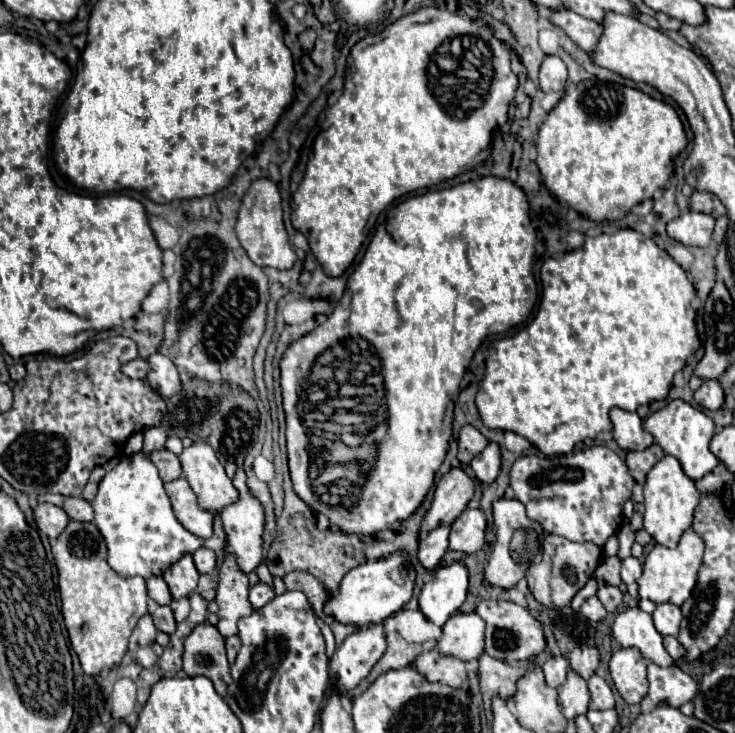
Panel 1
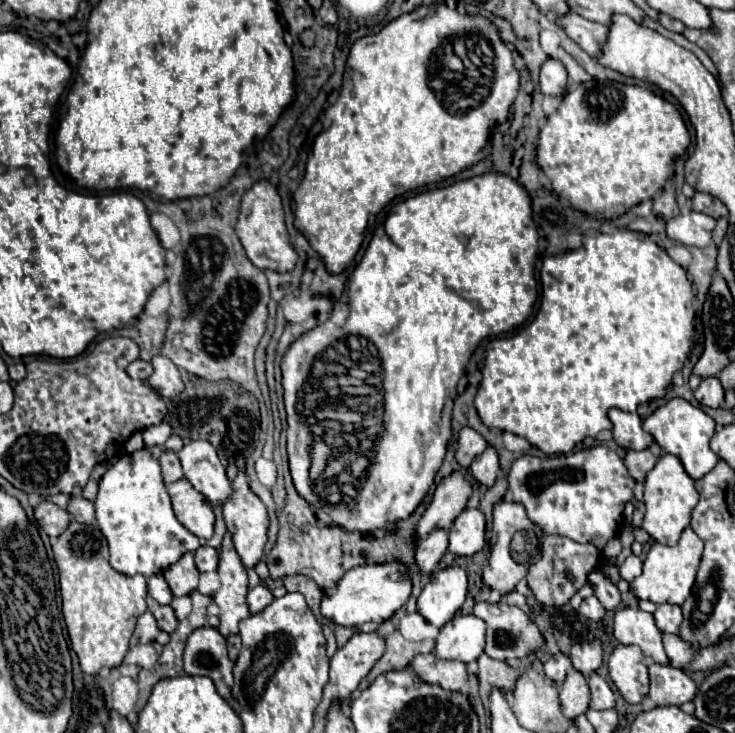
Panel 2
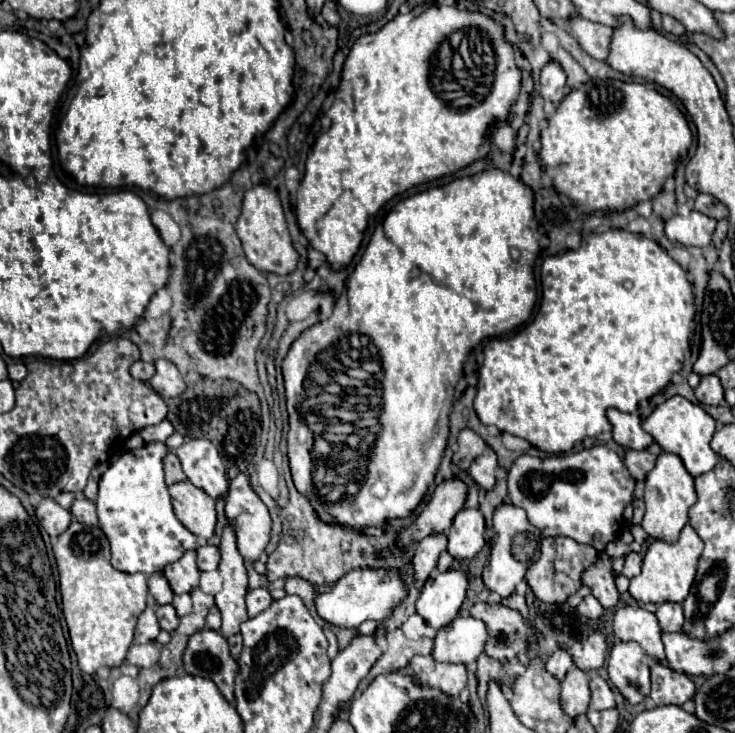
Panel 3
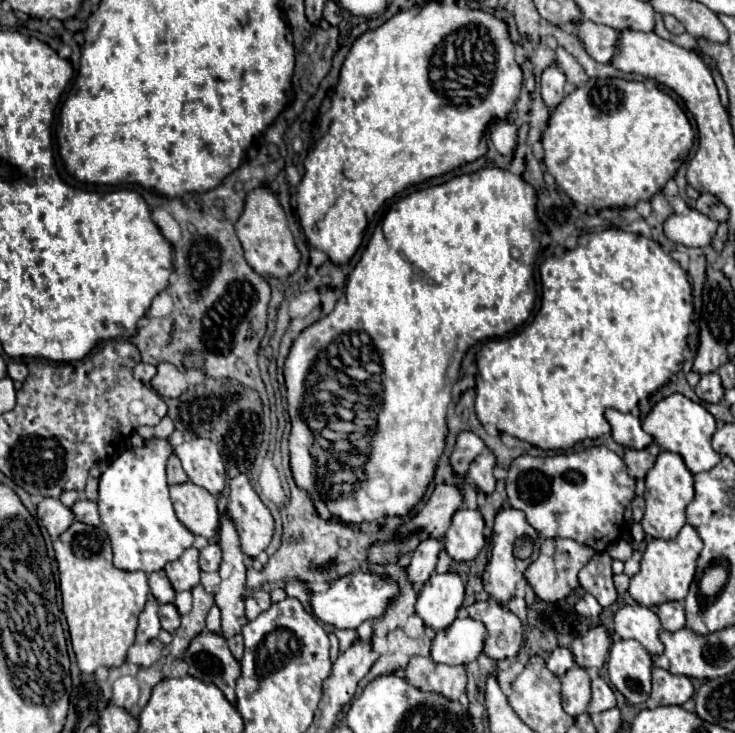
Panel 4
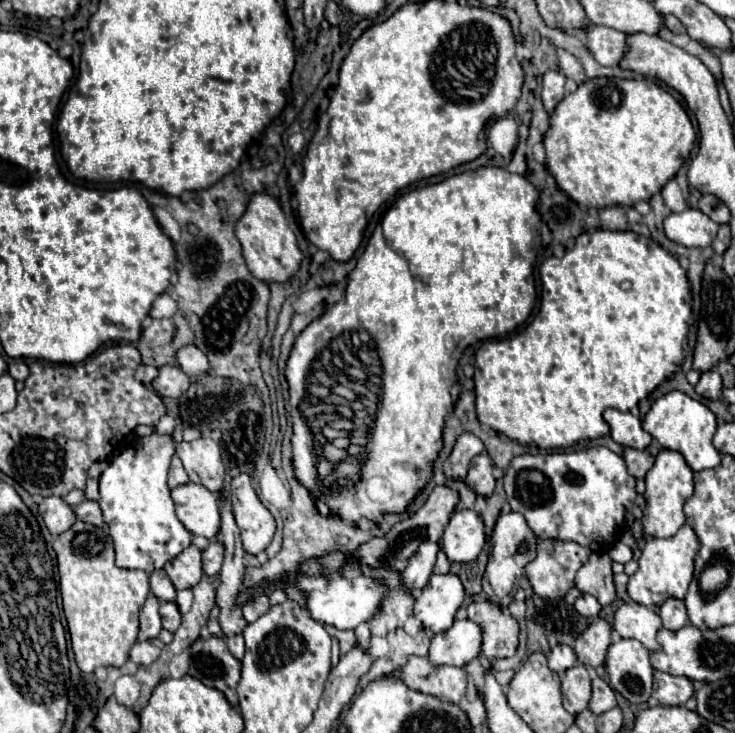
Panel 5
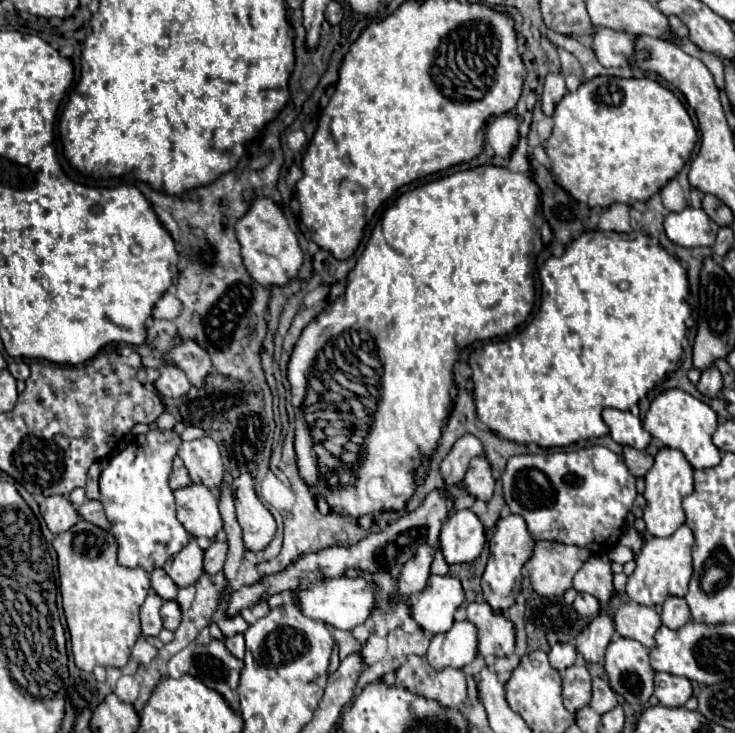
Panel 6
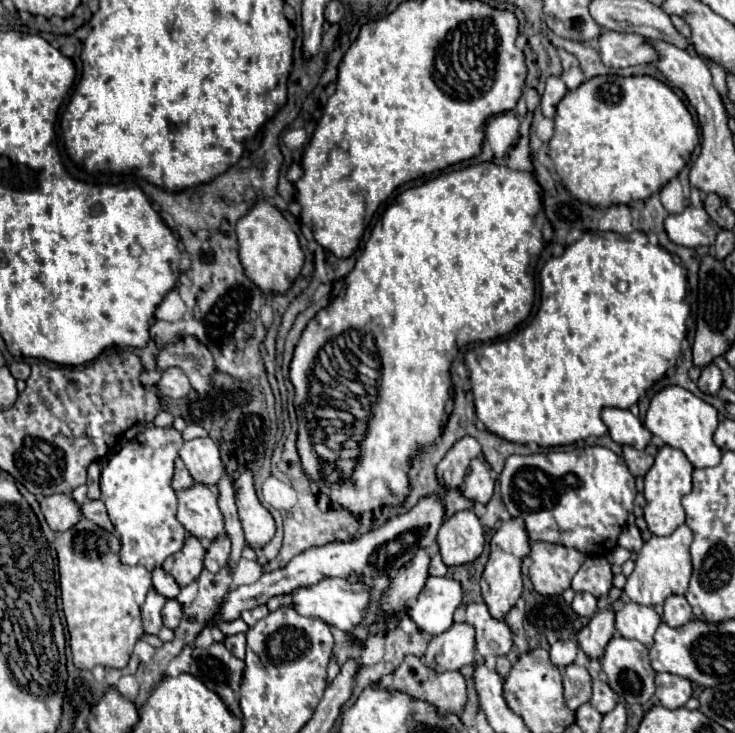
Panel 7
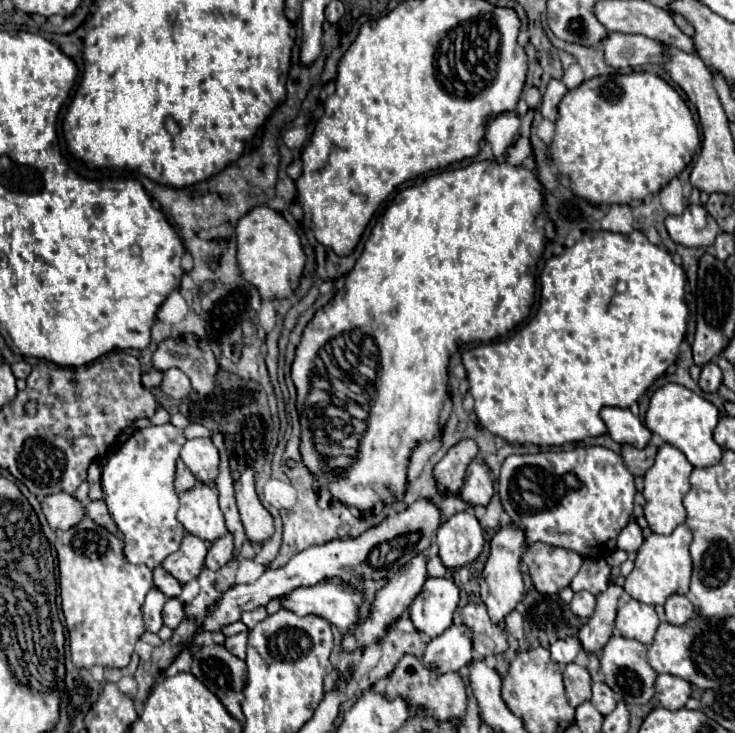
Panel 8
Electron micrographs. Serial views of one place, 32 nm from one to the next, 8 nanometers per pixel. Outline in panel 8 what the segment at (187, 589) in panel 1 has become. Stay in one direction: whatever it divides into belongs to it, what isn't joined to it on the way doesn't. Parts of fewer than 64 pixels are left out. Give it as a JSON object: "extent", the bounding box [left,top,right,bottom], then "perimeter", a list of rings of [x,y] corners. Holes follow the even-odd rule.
{"extent":[162,534,208,584],"perimeter":[[[186,534],[178,552],[170,554],[162,562],[162,568],[166,568],[172,576],[176,576],[176,580],[180,580],[180,584],[186,584],[200,574],[200,570],[204,568],[206,554],[208,554],[206,544],[198,536]]]}

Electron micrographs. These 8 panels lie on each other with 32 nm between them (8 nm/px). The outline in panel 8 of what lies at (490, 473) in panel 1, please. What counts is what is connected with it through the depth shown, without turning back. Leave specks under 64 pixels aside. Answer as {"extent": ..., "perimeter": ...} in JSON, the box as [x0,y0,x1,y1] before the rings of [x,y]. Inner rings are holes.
{"extent":[460,460,494,506],"perimeter":[[[474,460],[468,466],[464,486],[460,490],[460,498],[472,506],[486,506],[494,494],[494,482],[490,480],[488,466],[480,460]]]}

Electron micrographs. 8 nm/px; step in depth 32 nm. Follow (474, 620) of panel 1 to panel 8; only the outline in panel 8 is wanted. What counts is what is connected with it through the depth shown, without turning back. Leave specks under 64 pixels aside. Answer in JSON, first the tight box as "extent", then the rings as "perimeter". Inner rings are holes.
{"extent":[422,624,472,674],"perimeter":[[[452,624],[444,634],[430,640],[422,662],[434,674],[456,672],[472,660],[472,632],[464,624]]]}

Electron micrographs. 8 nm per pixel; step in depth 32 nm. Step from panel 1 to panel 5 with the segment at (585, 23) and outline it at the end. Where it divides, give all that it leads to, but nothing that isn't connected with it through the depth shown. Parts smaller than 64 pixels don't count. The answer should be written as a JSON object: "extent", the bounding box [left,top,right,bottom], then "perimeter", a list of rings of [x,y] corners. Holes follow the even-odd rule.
{"extent":[586,24,628,66],"perimeter":[[[588,24],[586,36],[588,36],[588,50],[602,66],[618,66],[622,56],[628,52],[626,34],[614,28]]]}

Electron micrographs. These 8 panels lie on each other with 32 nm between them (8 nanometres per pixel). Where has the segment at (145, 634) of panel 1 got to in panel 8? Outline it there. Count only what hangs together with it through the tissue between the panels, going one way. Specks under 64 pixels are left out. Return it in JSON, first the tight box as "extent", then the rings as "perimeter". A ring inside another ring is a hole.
{"extent":[142,586,168,632],"perimeter":[[[156,586],[150,588],[150,592],[146,594],[146,600],[142,604],[142,614],[144,614],[146,630],[158,632],[162,628],[162,608],[164,608],[166,600],[168,598]]]}

